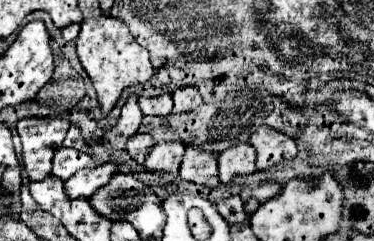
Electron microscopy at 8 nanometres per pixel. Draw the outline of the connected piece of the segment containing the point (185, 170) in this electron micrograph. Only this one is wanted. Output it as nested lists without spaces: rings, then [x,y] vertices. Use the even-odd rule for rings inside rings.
[[[186,144],[186,154],[180,166],[180,178],[196,184],[204,184],[204,186],[220,184],[216,154],[204,150],[202,146]]]

